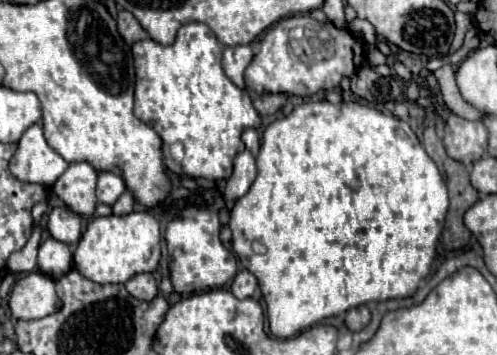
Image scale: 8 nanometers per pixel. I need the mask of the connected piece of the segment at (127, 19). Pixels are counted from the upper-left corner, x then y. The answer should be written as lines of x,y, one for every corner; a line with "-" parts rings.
120,11
120,13
118,13
118,31
120,31
122,39
124,39
128,45
132,45
132,43
148,37
148,33
144,31
144,27
140,27
138,19
136,19
130,11

